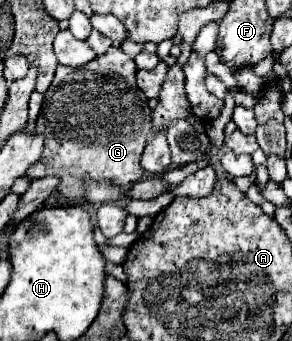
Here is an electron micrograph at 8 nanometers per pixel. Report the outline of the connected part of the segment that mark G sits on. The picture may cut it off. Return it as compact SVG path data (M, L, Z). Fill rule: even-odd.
M112 46L104 56L98 56L80 68L58 66L54 82L44 94L44 104L34 130L34 134L40 132L40 136L44 136L44 152L42 158L28 168L26 178L34 180L42 176L60 176L58 192L70 200L84 197L85 176L92 180L112 180L112 184L120 184L120 188L130 186L144 176L144 170L140 168L140 156L150 138L150 128L152 118L148 98L136 86L136 64L126 52Z

